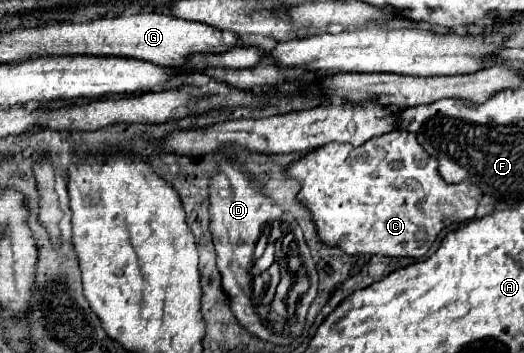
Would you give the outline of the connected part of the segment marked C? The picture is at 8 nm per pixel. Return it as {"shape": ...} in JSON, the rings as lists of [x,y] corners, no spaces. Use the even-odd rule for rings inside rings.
{"shape":[[[394,130],[390,134],[368,140],[354,148],[350,144],[326,144],[288,166],[288,174],[302,182],[298,200],[312,212],[318,236],[328,246],[338,246],[346,254],[382,254],[422,258],[438,234],[452,226],[474,218],[482,190],[472,182],[446,184],[438,172],[438,162],[416,140],[416,134]]]}

